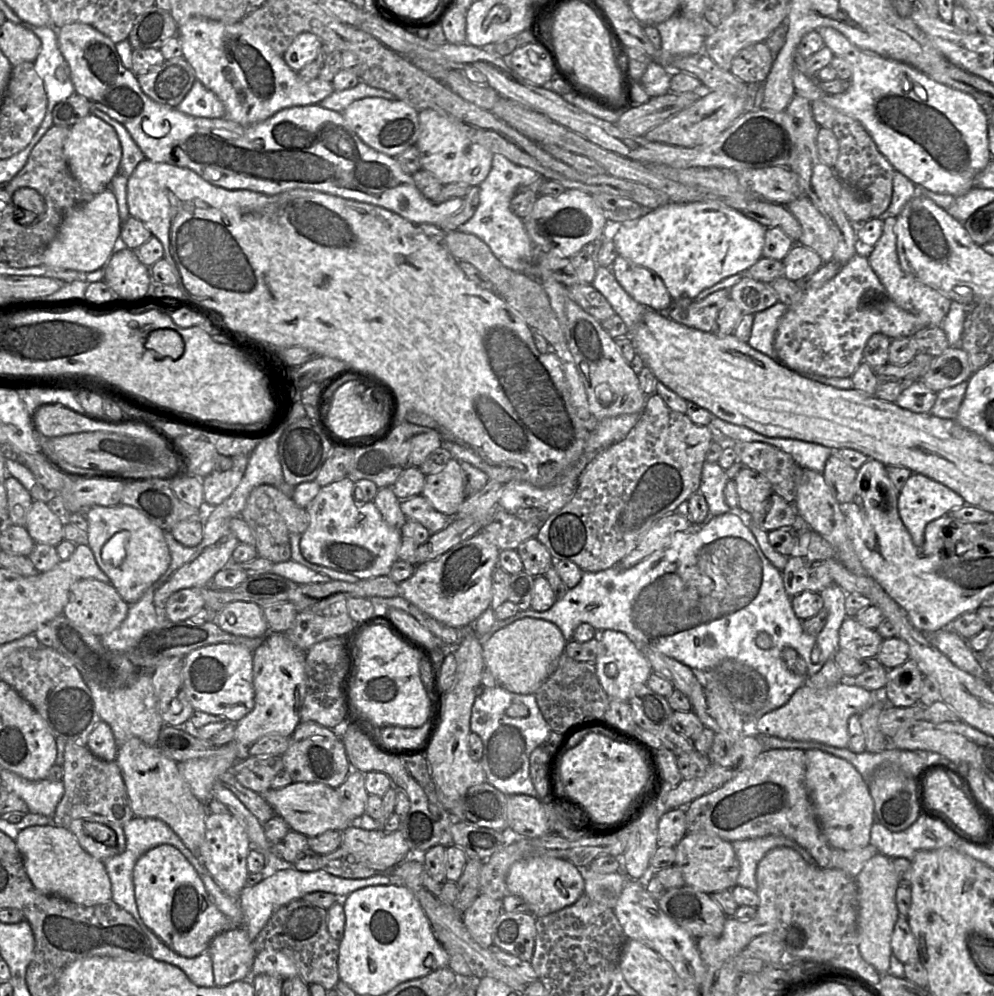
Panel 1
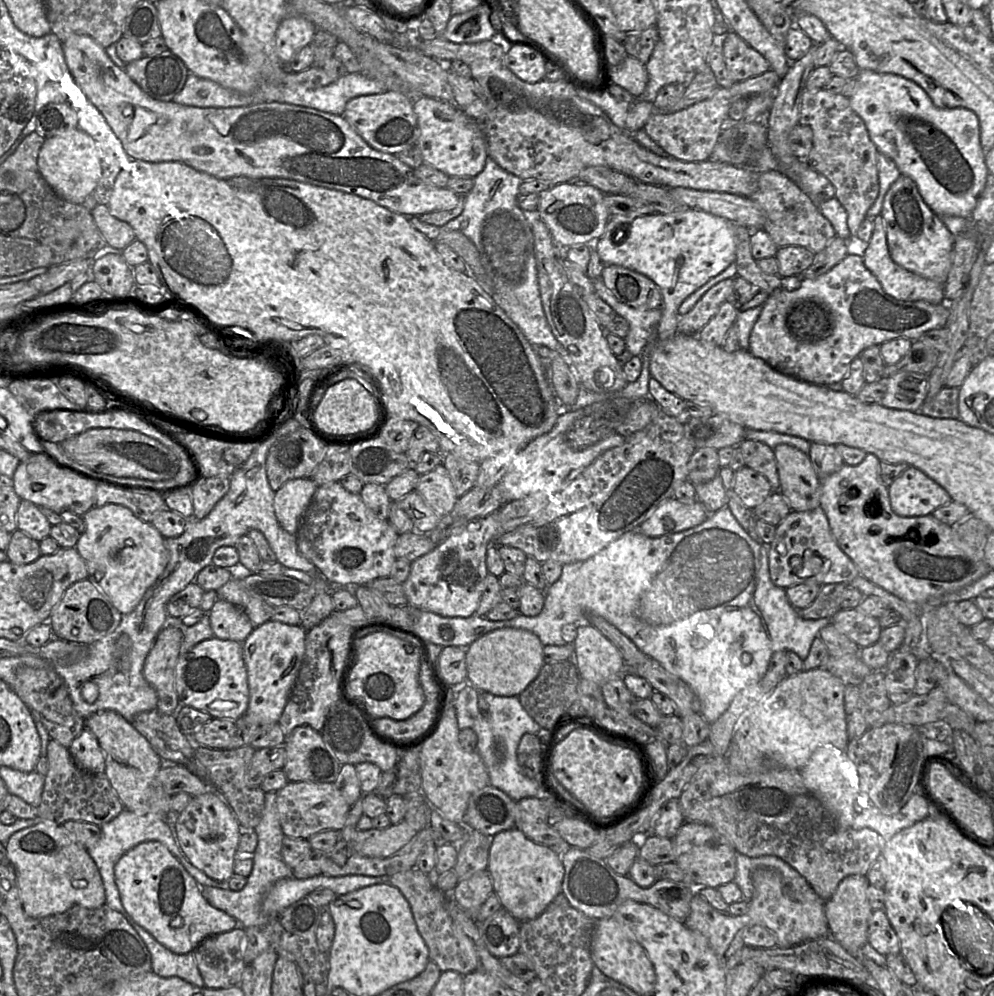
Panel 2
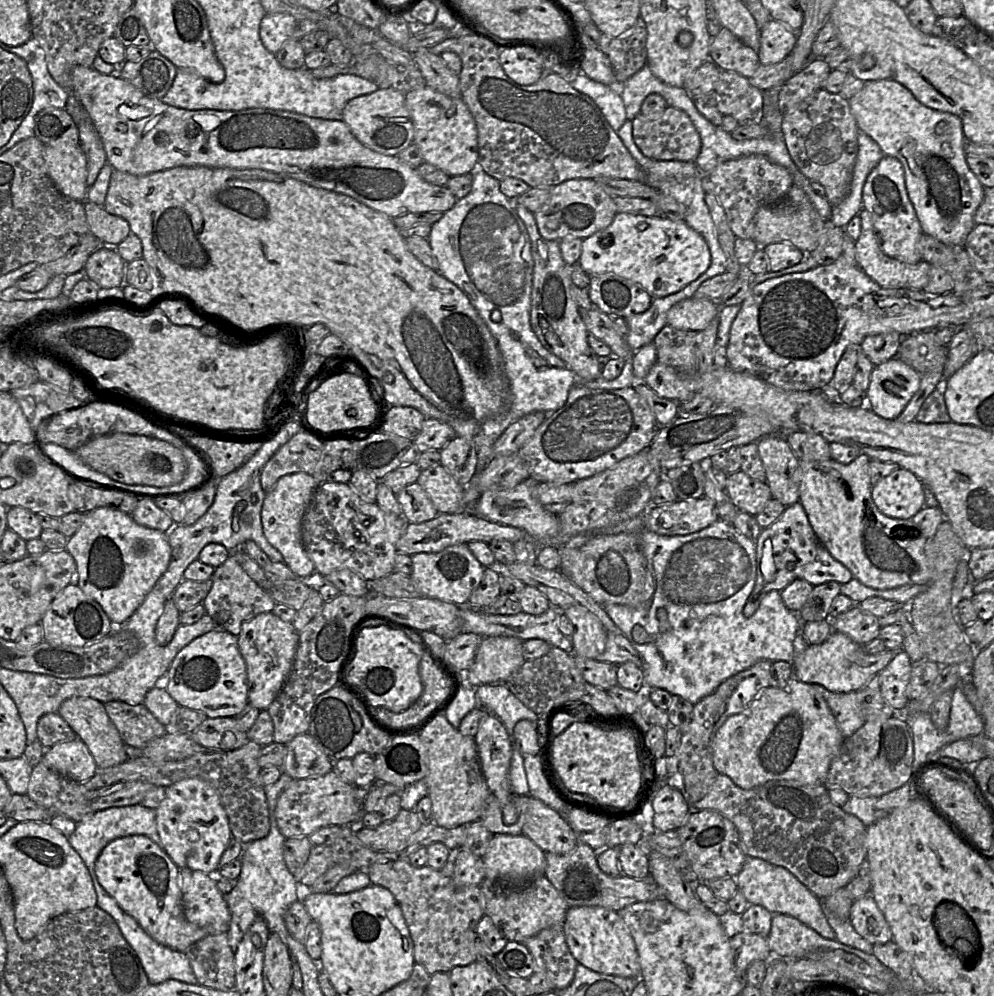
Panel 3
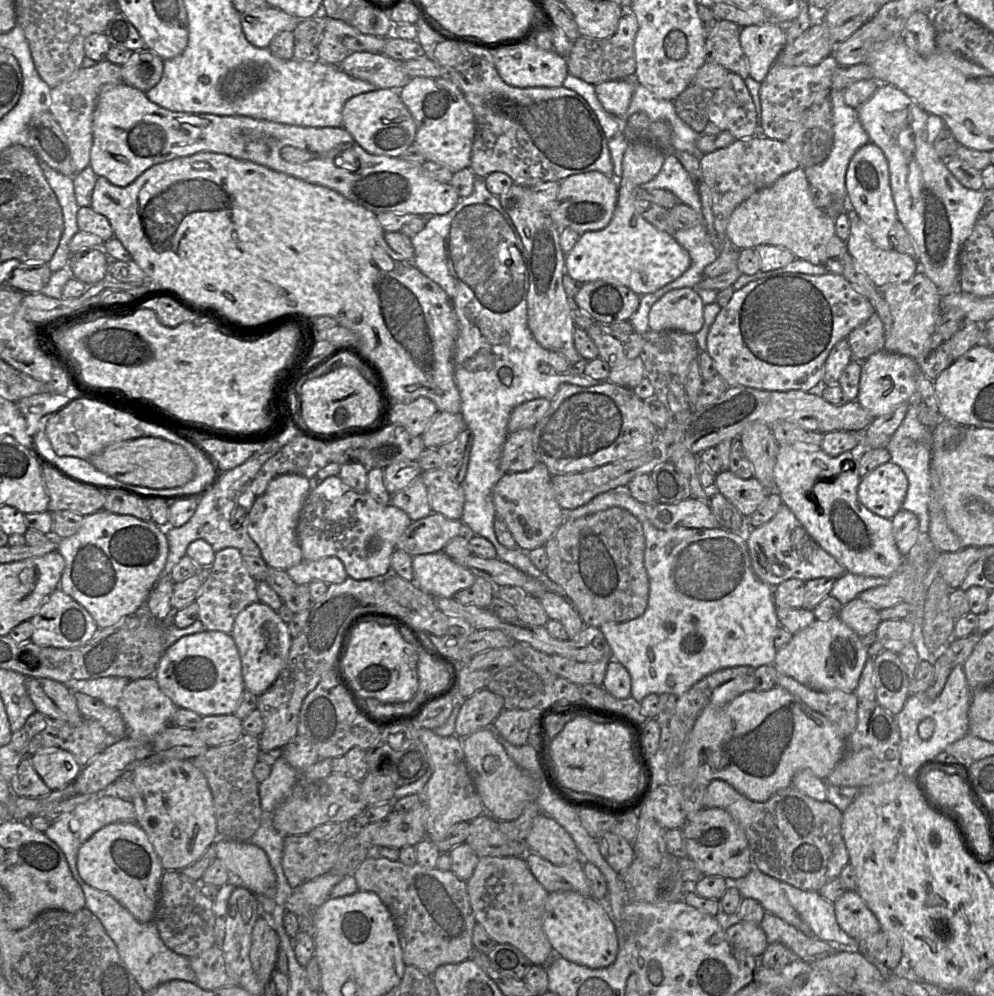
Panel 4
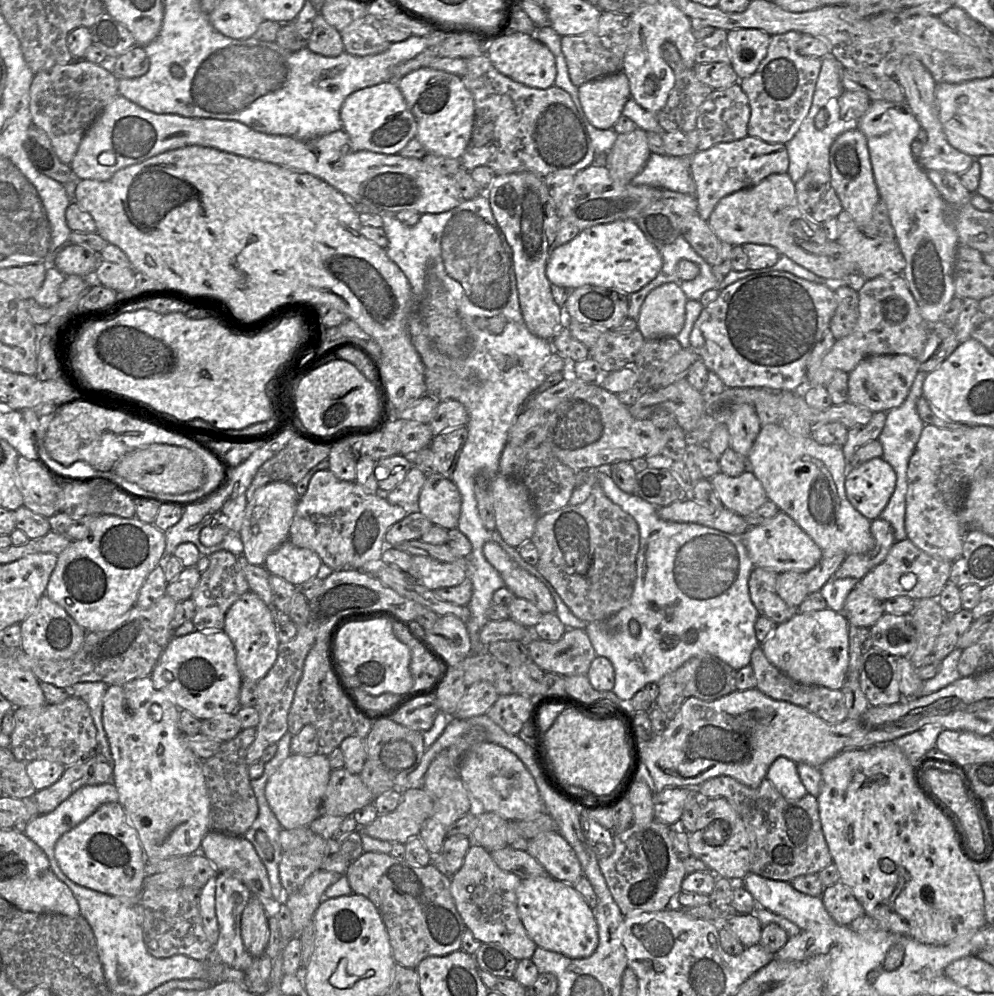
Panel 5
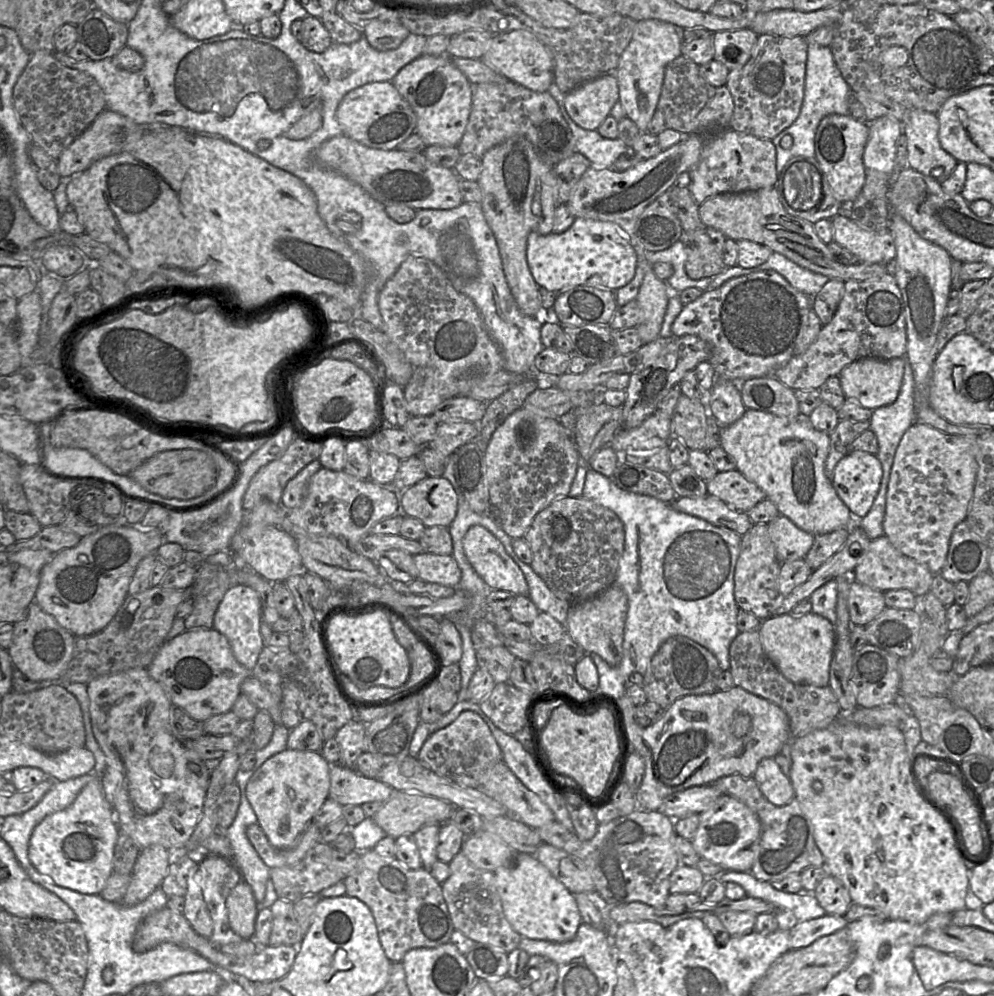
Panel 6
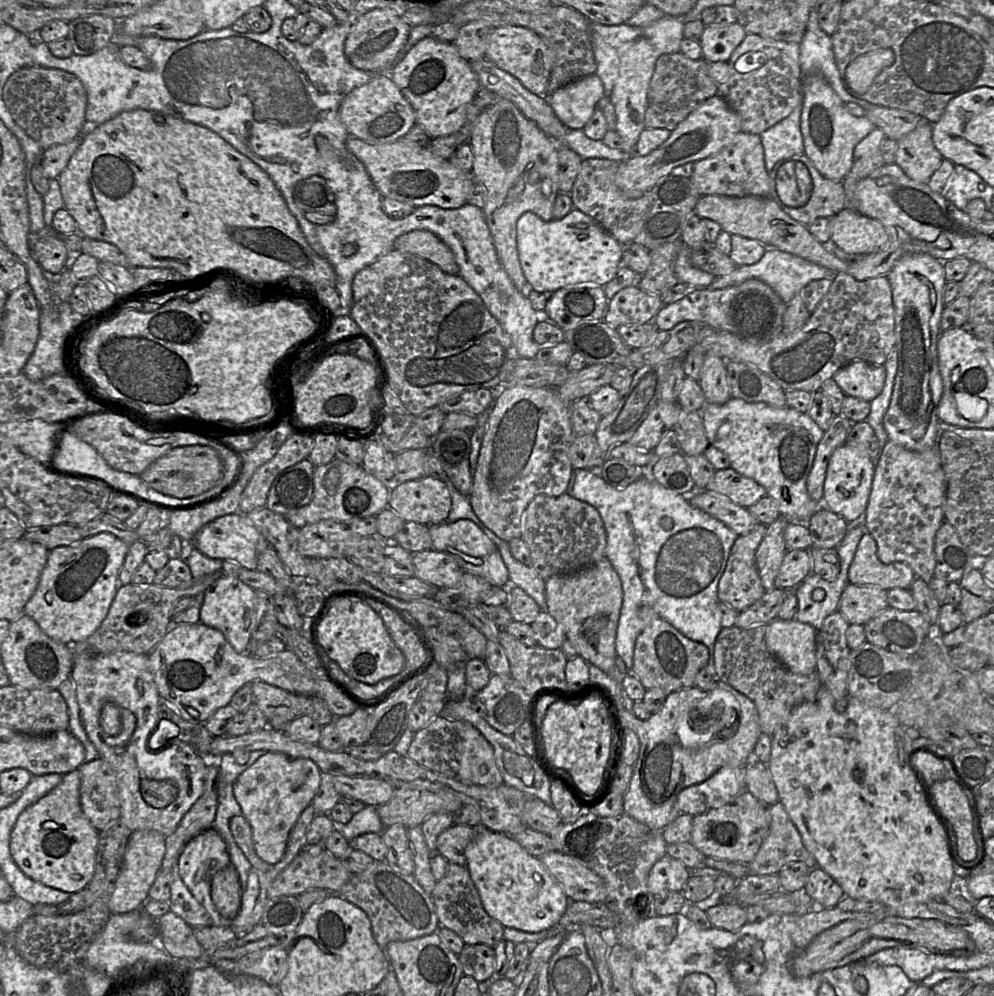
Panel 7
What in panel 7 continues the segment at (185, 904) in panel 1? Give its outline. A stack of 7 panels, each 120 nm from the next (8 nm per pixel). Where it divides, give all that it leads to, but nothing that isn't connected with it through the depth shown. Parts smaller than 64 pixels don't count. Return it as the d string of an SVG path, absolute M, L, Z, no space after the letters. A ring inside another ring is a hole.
M78 770L63 775L61 782L18 817L10 836L10 853L19 869L30 879L70 895L85 889L95 871L99 832L91 825L80 805L80 774Z

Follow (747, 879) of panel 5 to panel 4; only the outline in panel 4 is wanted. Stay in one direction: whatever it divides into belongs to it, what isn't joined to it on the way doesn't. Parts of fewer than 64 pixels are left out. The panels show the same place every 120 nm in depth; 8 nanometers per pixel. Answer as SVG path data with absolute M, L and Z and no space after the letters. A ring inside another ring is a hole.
M782 881L780 887L814 936L825 942L857 945L856 940L839 926L833 902L822 897L817 891L802 890Z

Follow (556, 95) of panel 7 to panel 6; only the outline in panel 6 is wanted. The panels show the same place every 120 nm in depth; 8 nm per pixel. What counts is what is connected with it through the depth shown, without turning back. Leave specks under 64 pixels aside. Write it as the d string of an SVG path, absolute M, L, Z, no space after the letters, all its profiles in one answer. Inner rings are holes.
M614 73L603 74L567 93L564 109L568 117L586 130L597 130L619 102L619 88Z

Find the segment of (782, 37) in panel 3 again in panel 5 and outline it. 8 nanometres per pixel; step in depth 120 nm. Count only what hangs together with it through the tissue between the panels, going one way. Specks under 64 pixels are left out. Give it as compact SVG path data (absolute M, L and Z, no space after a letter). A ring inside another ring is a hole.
M734 29L727 31L730 50L729 64L739 79L755 73L765 58L771 36L759 29Z

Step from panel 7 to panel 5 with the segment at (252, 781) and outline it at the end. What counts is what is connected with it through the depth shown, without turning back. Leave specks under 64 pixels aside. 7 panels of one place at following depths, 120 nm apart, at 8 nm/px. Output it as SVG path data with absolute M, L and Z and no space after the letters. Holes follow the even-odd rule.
M290 754L269 777L265 796L282 829L308 827L320 816L320 808L332 769L328 757Z

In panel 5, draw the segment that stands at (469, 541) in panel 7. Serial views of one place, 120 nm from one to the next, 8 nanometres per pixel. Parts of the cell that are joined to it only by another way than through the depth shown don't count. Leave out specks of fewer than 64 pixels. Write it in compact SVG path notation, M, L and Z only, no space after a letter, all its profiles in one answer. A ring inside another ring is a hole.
M493 541L485 543L483 555L516 597L530 601L543 614L555 612L555 601L548 588L515 563L499 544Z

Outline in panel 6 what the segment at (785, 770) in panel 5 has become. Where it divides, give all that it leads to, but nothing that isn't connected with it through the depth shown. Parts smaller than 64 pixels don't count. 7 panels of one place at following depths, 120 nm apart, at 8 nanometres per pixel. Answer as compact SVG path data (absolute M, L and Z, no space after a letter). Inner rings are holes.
M764 758L752 777L765 798L775 806L787 805L795 793L789 777L774 758Z

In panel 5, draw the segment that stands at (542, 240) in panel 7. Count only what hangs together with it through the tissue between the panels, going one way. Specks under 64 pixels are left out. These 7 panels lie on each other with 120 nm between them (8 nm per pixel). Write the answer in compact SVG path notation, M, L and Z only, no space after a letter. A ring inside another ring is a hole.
M618 220L585 228L570 242L557 246L547 262L546 276L556 286L601 286L630 295L654 280L662 266L659 249L646 239L637 222Z

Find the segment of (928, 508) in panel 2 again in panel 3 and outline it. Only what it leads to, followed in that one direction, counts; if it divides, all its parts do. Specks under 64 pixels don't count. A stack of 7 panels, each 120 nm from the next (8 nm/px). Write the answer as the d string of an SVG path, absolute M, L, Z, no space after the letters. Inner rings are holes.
M897 467L873 484L871 497L884 515L910 519L925 507L925 486L914 473Z

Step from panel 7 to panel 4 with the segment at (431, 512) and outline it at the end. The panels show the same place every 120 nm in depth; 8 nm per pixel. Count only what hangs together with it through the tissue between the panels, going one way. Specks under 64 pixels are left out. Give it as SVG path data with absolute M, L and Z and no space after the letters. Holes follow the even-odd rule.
M438 468L422 471L421 478L427 489L432 513L451 520L460 520L464 505L464 491L445 471Z

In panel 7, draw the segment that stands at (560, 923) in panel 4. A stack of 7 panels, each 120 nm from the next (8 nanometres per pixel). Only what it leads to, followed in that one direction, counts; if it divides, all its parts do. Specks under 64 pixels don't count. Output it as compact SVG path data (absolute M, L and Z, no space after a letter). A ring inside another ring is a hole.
M480 827L476 836L466 847L465 857L466 868L479 893L483 908L504 928L538 933L546 931L560 922L570 900L540 858L529 854L512 836Z

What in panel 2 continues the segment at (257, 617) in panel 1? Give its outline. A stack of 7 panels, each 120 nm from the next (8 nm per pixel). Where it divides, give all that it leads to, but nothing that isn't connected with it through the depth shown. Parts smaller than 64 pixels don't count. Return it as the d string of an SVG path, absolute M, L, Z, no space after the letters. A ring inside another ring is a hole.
M217 599L208 612L214 636L243 643L255 628L247 614L232 603Z

